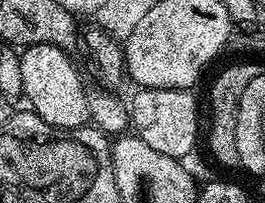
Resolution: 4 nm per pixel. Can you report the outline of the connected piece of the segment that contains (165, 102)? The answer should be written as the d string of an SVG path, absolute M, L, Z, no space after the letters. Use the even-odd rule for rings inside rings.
M145 89L135 90L137 93L130 99L130 125L135 136L142 138L154 151L162 151L162 155L170 155L177 159L184 156L196 145L196 136L202 133L202 109L196 106L195 92L187 89Z

